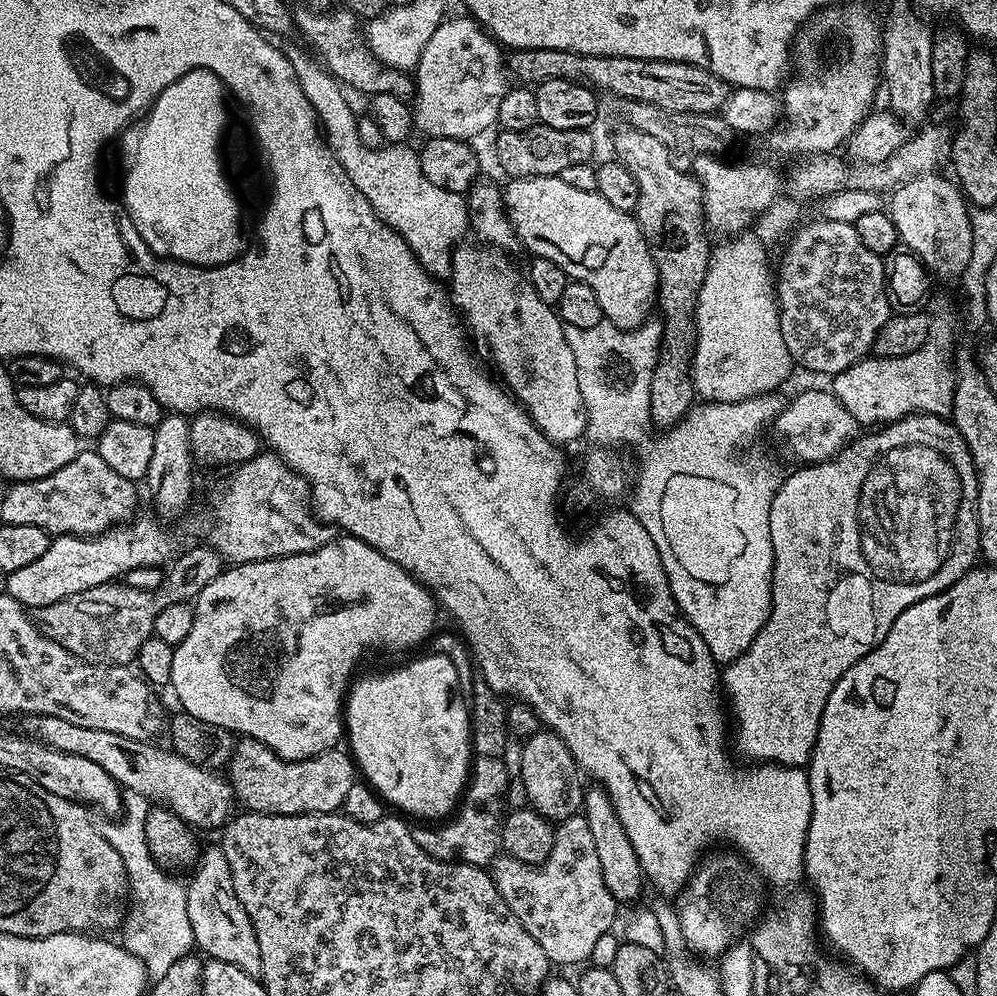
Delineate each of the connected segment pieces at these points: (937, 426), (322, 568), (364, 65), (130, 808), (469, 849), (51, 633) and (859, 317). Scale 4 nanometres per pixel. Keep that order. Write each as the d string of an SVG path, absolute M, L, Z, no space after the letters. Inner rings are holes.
M913 414L869 432L872 432L869 436L859 435L831 460L797 467L797 472L792 473L781 488L779 485L775 489L770 506L770 538L774 550L772 609L762 630L758 630L752 645L722 672L722 688L730 701L730 712L734 717L734 744L735 747L736 744L740 747L742 755L752 759L749 761L789 766L807 765L814 750L814 742L818 738L818 726L822 722L826 698L830 698L830 690L834 690L838 678L842 678L842 674L846 674L846 670L850 670L854 662L858 662L863 656L870 654L870 650L880 645L882 638L890 634L890 626L894 626L894 618L898 618L902 610L914 606L914 602L922 598L930 598L954 586L954 582L965 576L981 555L980 523L976 517L976 471L972 465L970 450L962 434L956 429L955 423L942 416Z
M347 534L334 538L329 544L324 544L313 552L228 566L222 574L218 574L218 578L214 578L214 582L210 582L210 586L206 586L206 590L196 595L194 626L190 629L190 634L186 634L184 641L174 648L174 670L170 688L171 691L176 691L176 696L184 707L183 711L193 720L205 726L222 726L233 734L262 742L283 760L310 760L323 752L333 751L339 745L336 743L345 735L346 720L342 713L345 711L346 697L354 680L352 671L355 670L356 663L363 658L364 652L370 651L371 648L400 652L403 648L414 647L415 644L423 645L436 628L436 612L438 613L438 605L435 596L420 581L402 570L402 566L390 562L390 558L378 554L378 550L374 550L366 542Z
M297 7L294 12L295 31L300 31L316 47L315 55L322 61L323 66L340 81L341 85L349 89L352 87L356 92L365 92L365 97L371 98L384 92L378 88L378 78L372 78L372 68L382 72L386 66L378 66L378 59L369 51L367 43L360 41L359 44L358 41L352 40L356 24L358 25L357 17L347 10L319 15L312 8Z
M128 792L122 804L121 816L103 827L104 837L118 852L126 868L131 906L120 927L120 943L128 953L142 960L151 979L162 977L178 958L189 955L195 940L187 913L187 887L158 865L146 840L145 822L150 809L147 797Z
M476 756L470 768L470 779L462 793L462 803L454 815L437 824L425 823L425 828L412 828L414 842L418 842L430 858L447 864L491 865L500 848L500 826L506 815L504 791L508 788L508 768L504 762L498 756Z
M112 581L37 609L34 618L41 631L76 656L126 666L135 661L142 642L154 634L156 616L173 604L164 600L164 592L168 588L138 589Z
M816 218L813 224L797 230L796 237L789 242L788 249L784 252L784 261L780 264L780 284L778 280L778 307L782 338L786 338L786 350L790 350L793 361L799 367L801 364L802 367L809 368L812 372L828 372L827 374L844 372L851 364L857 364L859 360L863 360L869 355L876 343L878 330L882 330L882 326L889 318L888 287L884 284L884 261L878 254L874 254L870 250L866 250L866 246L862 246L856 229L851 223Z

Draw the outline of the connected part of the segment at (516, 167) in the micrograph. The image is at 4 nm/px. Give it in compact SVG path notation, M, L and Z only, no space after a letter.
M537 122L524 132L501 131L496 140L496 160L509 177L517 176L559 176L566 166L586 164L592 156L591 131L554 130L550 126Z

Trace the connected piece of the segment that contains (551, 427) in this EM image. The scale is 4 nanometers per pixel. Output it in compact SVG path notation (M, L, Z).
M467 244L457 247L451 253L451 303L462 317L462 323L471 343L481 353L484 351L492 359L492 364L496 367L497 372L495 375L499 377L503 387L511 393L516 403L528 413L540 433L557 446L568 446L571 440L585 435L586 417L582 394L578 388L574 353L570 350L570 344L564 333L565 325L554 311L553 305L542 302L542 298L538 298L538 294L534 294L534 290L528 285L525 273L521 269L519 272L500 253L503 251L492 246L475 248L474 245Z

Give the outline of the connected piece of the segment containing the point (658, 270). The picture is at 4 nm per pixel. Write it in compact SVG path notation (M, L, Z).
M631 126L623 127L612 136L612 148L616 151L613 153L615 159L630 170L638 184L638 206L634 215L652 255L652 267L658 277L658 308L664 311L663 343L650 383L652 423L657 429L667 430L677 424L694 404L690 375L694 344L692 311L696 307L696 295L706 278L710 251L704 219L704 195L695 175L687 176L672 165L668 157L670 149L659 136Z

